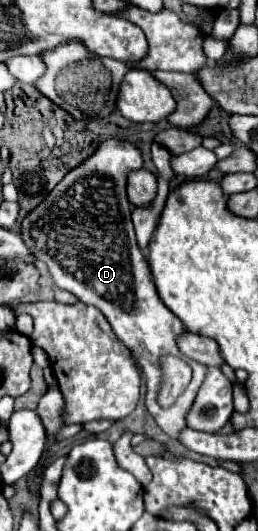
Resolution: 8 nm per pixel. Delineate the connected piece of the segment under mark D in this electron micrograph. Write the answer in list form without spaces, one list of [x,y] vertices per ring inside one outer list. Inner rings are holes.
[[[117,138],[103,140],[97,146],[97,150],[89,158],[85,158],[85,162],[81,162],[73,170],[69,170],[69,174],[63,176],[63,180],[41,200],[41,204],[37,204],[37,208],[31,210],[21,220],[19,234],[21,234],[23,242],[27,244],[27,248],[31,250],[33,258],[41,260],[47,266],[57,288],[75,294],[79,302],[95,306],[97,310],[103,312],[103,316],[113,326],[117,338],[131,350],[135,364],[141,368],[141,372],[145,376],[145,382],[147,382],[145,404],[147,404],[149,414],[153,416],[153,420],[159,424],[159,428],[165,434],[169,434],[171,438],[177,438],[179,430],[185,428],[185,414],[187,414],[189,406],[193,404],[193,398],[197,396],[197,390],[201,386],[201,380],[205,378],[207,368],[203,364],[187,358],[177,348],[175,338],[179,334],[183,334],[185,328],[183,328],[181,320],[161,302],[155,282],[153,282],[151,268],[147,264],[147,258],[143,256],[143,252],[139,250],[137,240],[135,240],[135,232],[133,232],[133,224],[131,224],[131,204],[127,200],[127,176],[129,176],[129,172],[139,170],[141,164],[143,164],[141,154],[133,144],[117,140]],[[165,354],[179,356],[181,360],[185,360],[193,368],[191,384],[177,398],[177,402],[167,410],[157,404],[157,390],[159,390],[159,382],[161,382],[159,358]]]

